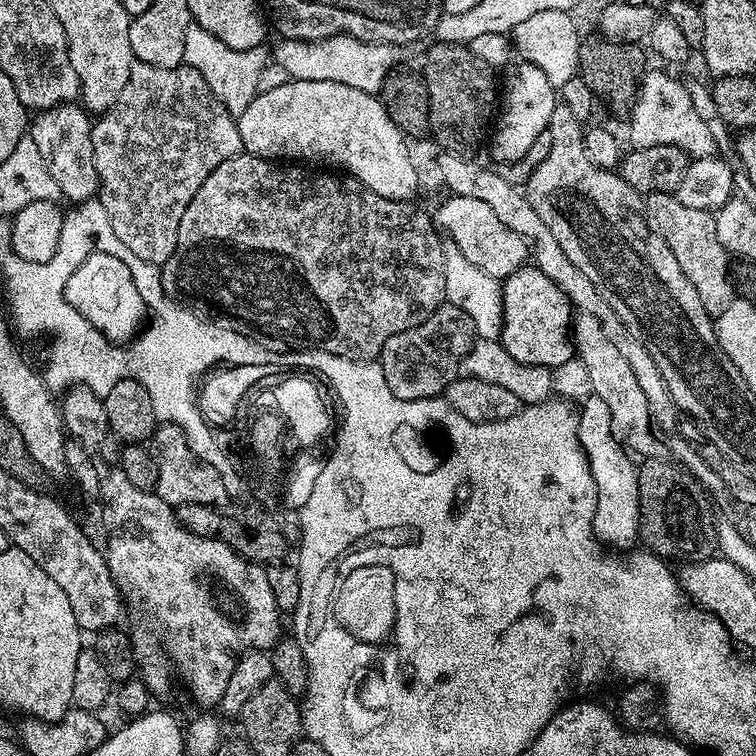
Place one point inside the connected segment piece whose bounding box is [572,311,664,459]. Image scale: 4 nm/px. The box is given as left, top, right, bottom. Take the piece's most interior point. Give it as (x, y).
(611, 379)

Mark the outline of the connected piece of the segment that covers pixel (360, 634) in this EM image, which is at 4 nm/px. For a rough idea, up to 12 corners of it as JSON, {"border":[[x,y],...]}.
{"border":[[355,568],[339,581],[334,615],[367,644],[396,627],[394,574]]}

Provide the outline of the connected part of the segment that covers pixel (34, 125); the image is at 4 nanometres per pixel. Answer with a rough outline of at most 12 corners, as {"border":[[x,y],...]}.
{"border":[[40,110],[30,135],[73,205],[99,193],[93,117]]}

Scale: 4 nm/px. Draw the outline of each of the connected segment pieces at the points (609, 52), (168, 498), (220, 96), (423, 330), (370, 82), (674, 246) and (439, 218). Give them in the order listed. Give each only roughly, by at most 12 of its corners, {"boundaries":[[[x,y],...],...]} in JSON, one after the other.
{"boundaries":[[[588,35],[579,79],[627,121],[647,73],[645,47]],[[177,424],[150,437],[155,493],[170,505],[224,506],[230,490]],[[193,22],[185,65],[238,118],[270,62],[265,45],[234,50]],[[458,306],[386,338],[378,363],[403,400],[439,397],[478,337]],[[350,35],[279,41],[293,80],[379,93],[401,49]],[[671,192],[644,217],[713,318],[737,299],[715,215]],[[454,195],[435,223],[478,270],[503,278],[528,244],[486,202]]]}

